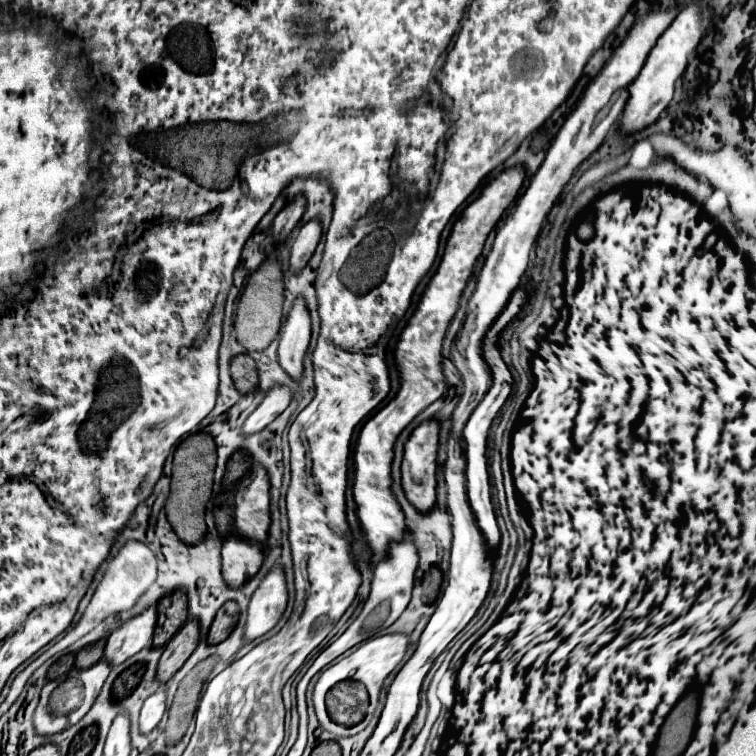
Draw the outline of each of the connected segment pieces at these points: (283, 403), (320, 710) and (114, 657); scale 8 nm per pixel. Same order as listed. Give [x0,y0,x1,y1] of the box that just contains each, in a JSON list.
[[243,386,293,436],[313,632,409,736],[105,606,157,666]]

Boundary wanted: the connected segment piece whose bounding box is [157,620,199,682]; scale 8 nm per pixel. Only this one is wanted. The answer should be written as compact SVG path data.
M187 620L179 628L179 632L167 642L165 652L159 660L157 680L161 680L161 682L169 680L193 654L197 642L199 642L199 624L195 620Z

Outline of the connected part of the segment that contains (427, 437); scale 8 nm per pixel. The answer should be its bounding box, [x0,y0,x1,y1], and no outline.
[401,418,439,512]

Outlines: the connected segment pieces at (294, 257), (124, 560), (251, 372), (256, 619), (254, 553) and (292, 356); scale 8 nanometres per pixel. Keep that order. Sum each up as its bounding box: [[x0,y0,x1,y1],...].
[[289,220,321,272],[33,540,157,670],[231,354,257,392],[245,564,287,640],[221,536,263,586],[279,298,311,380]]

